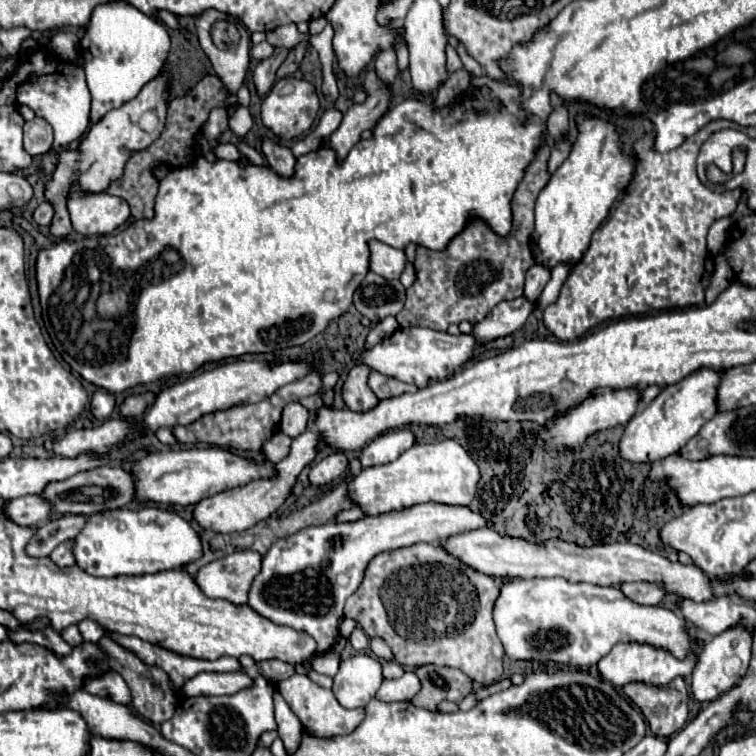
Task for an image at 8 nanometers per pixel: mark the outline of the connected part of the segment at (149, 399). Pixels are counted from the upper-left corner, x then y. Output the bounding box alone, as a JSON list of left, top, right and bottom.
[120,391,156,418]

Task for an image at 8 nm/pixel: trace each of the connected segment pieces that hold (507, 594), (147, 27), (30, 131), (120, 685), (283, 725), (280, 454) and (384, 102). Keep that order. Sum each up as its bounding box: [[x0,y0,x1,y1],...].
[[494,577,692,667],[80,1,170,123],[24,117,54,157],[84,671,130,705],[274,691,302,753],[262,431,292,463],[328,71,392,163]]

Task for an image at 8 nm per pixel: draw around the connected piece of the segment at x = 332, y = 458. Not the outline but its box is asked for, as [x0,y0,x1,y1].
[309,451,348,485]

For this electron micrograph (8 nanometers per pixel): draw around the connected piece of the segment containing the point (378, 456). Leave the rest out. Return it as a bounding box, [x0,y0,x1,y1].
[360,429,414,467]

